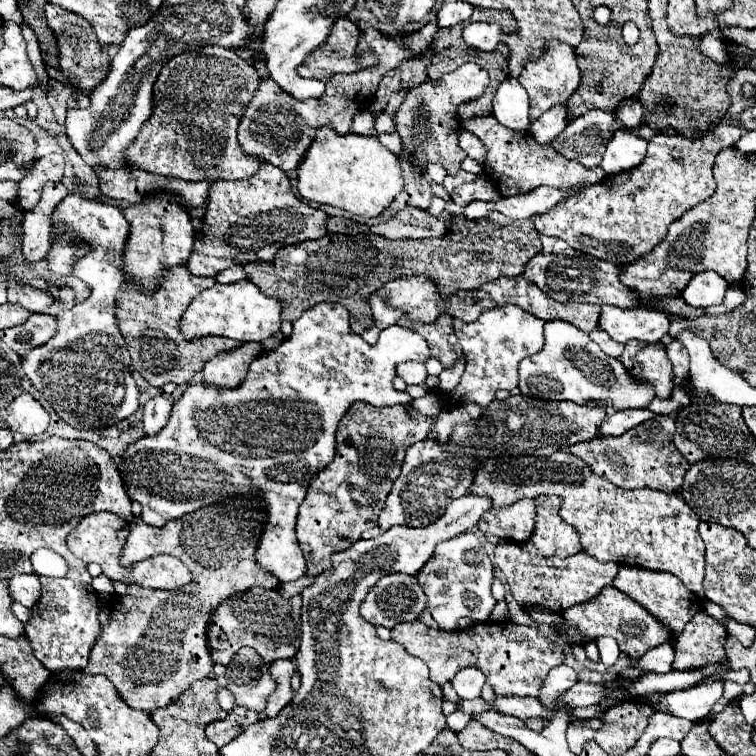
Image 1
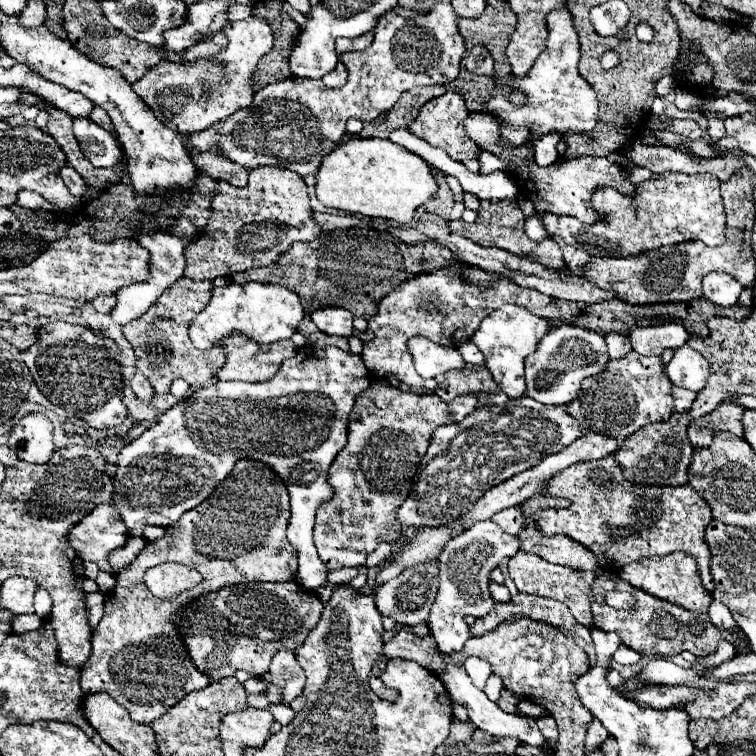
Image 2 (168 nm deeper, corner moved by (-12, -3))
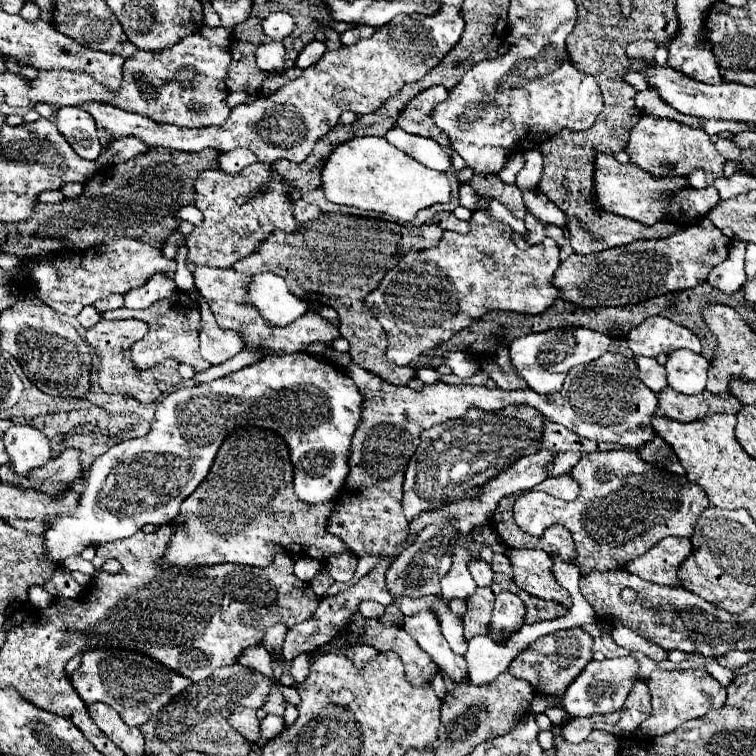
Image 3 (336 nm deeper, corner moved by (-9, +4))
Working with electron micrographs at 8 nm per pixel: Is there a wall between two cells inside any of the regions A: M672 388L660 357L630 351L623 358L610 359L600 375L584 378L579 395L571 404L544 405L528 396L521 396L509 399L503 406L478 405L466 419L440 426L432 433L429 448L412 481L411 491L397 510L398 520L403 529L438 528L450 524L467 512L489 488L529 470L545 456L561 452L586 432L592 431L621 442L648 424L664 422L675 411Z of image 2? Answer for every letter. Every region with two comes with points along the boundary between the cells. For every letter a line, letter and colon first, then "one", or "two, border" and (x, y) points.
A: two, border (565, 405), (565, 411), (586, 431)

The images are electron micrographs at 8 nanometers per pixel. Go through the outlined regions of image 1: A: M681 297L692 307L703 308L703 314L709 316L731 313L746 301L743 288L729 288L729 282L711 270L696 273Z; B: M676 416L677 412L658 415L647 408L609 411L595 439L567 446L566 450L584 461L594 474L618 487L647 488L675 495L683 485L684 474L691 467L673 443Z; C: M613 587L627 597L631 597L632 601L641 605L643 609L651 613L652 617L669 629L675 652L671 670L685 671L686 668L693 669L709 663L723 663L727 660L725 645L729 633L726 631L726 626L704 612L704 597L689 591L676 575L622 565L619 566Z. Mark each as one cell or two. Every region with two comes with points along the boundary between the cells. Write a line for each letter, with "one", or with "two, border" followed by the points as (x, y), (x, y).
A: two, border (729, 288), (725, 291), (723, 299), (718, 304), (703, 308)
B: two, border (658, 416), (645, 420), (615, 436), (597, 436)
C: two, border (702, 610), (683, 627), (674, 643)

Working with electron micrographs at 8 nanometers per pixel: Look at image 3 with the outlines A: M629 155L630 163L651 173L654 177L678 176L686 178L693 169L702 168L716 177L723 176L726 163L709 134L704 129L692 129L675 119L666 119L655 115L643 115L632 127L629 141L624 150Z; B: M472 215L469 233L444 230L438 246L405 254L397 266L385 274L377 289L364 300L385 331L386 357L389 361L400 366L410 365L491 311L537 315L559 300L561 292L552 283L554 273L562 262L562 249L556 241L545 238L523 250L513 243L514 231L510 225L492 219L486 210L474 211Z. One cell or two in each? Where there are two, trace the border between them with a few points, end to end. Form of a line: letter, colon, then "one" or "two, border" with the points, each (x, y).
A: one
B: one

